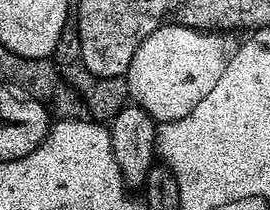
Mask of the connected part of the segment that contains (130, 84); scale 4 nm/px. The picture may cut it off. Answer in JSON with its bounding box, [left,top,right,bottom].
[125,24,229,124]

